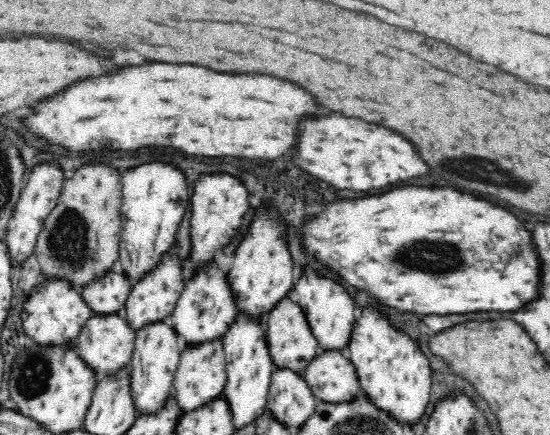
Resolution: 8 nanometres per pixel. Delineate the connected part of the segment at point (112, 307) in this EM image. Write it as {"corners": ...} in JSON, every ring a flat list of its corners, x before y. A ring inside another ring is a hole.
{"corners":[[111,271,104,276,104,279,80,289,79,293,91,310,92,316,121,315,132,285,129,279,125,279,125,275,118,275]]}

